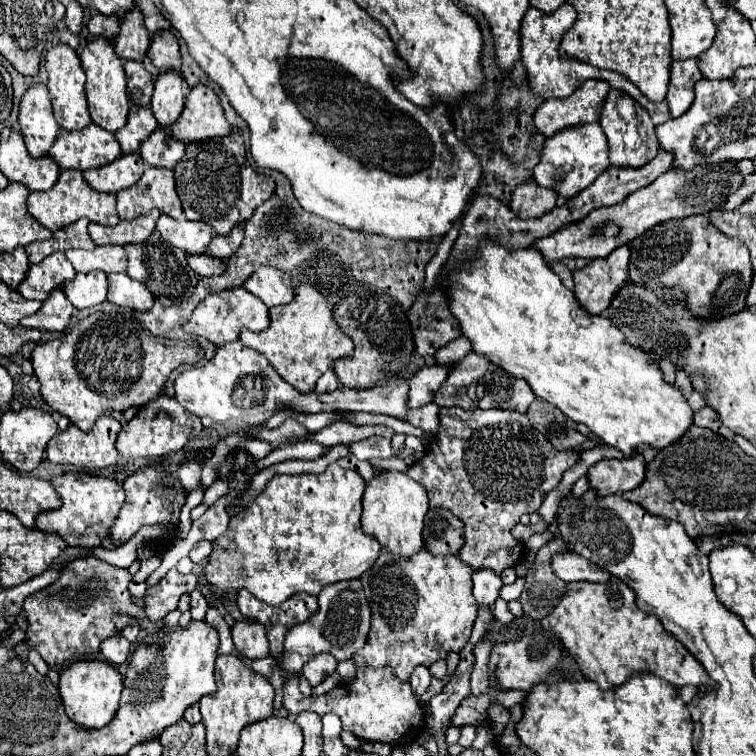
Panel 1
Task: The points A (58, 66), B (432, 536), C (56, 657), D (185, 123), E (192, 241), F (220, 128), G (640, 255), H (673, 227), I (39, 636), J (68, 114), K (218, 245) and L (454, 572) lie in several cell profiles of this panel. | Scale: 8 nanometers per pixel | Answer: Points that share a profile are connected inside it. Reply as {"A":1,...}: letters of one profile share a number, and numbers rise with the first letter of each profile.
{"A":1,"B":2,"C":3,"D":4,"E":5,"F":4,"G":6,"H":6,"I":3,"J":1,"K":7,"L":8}

